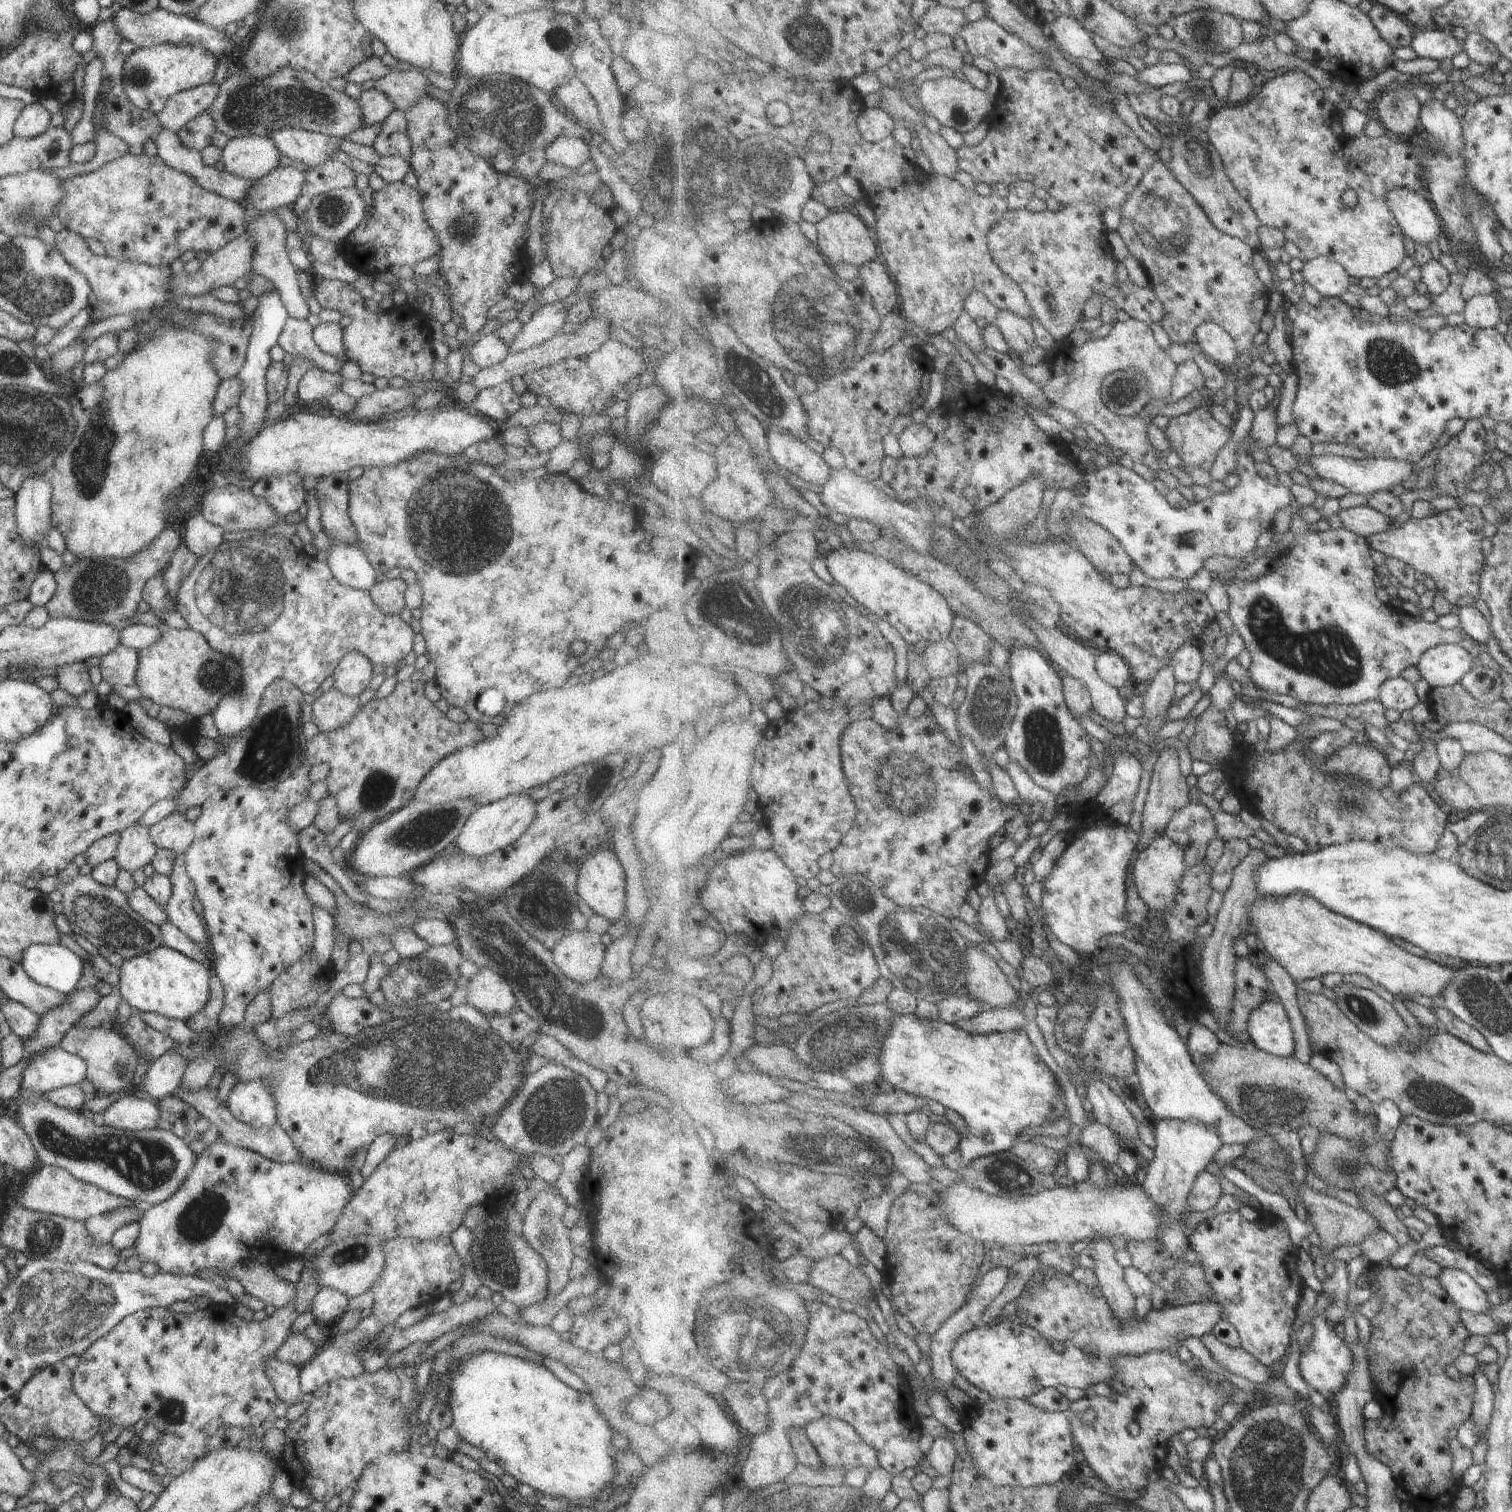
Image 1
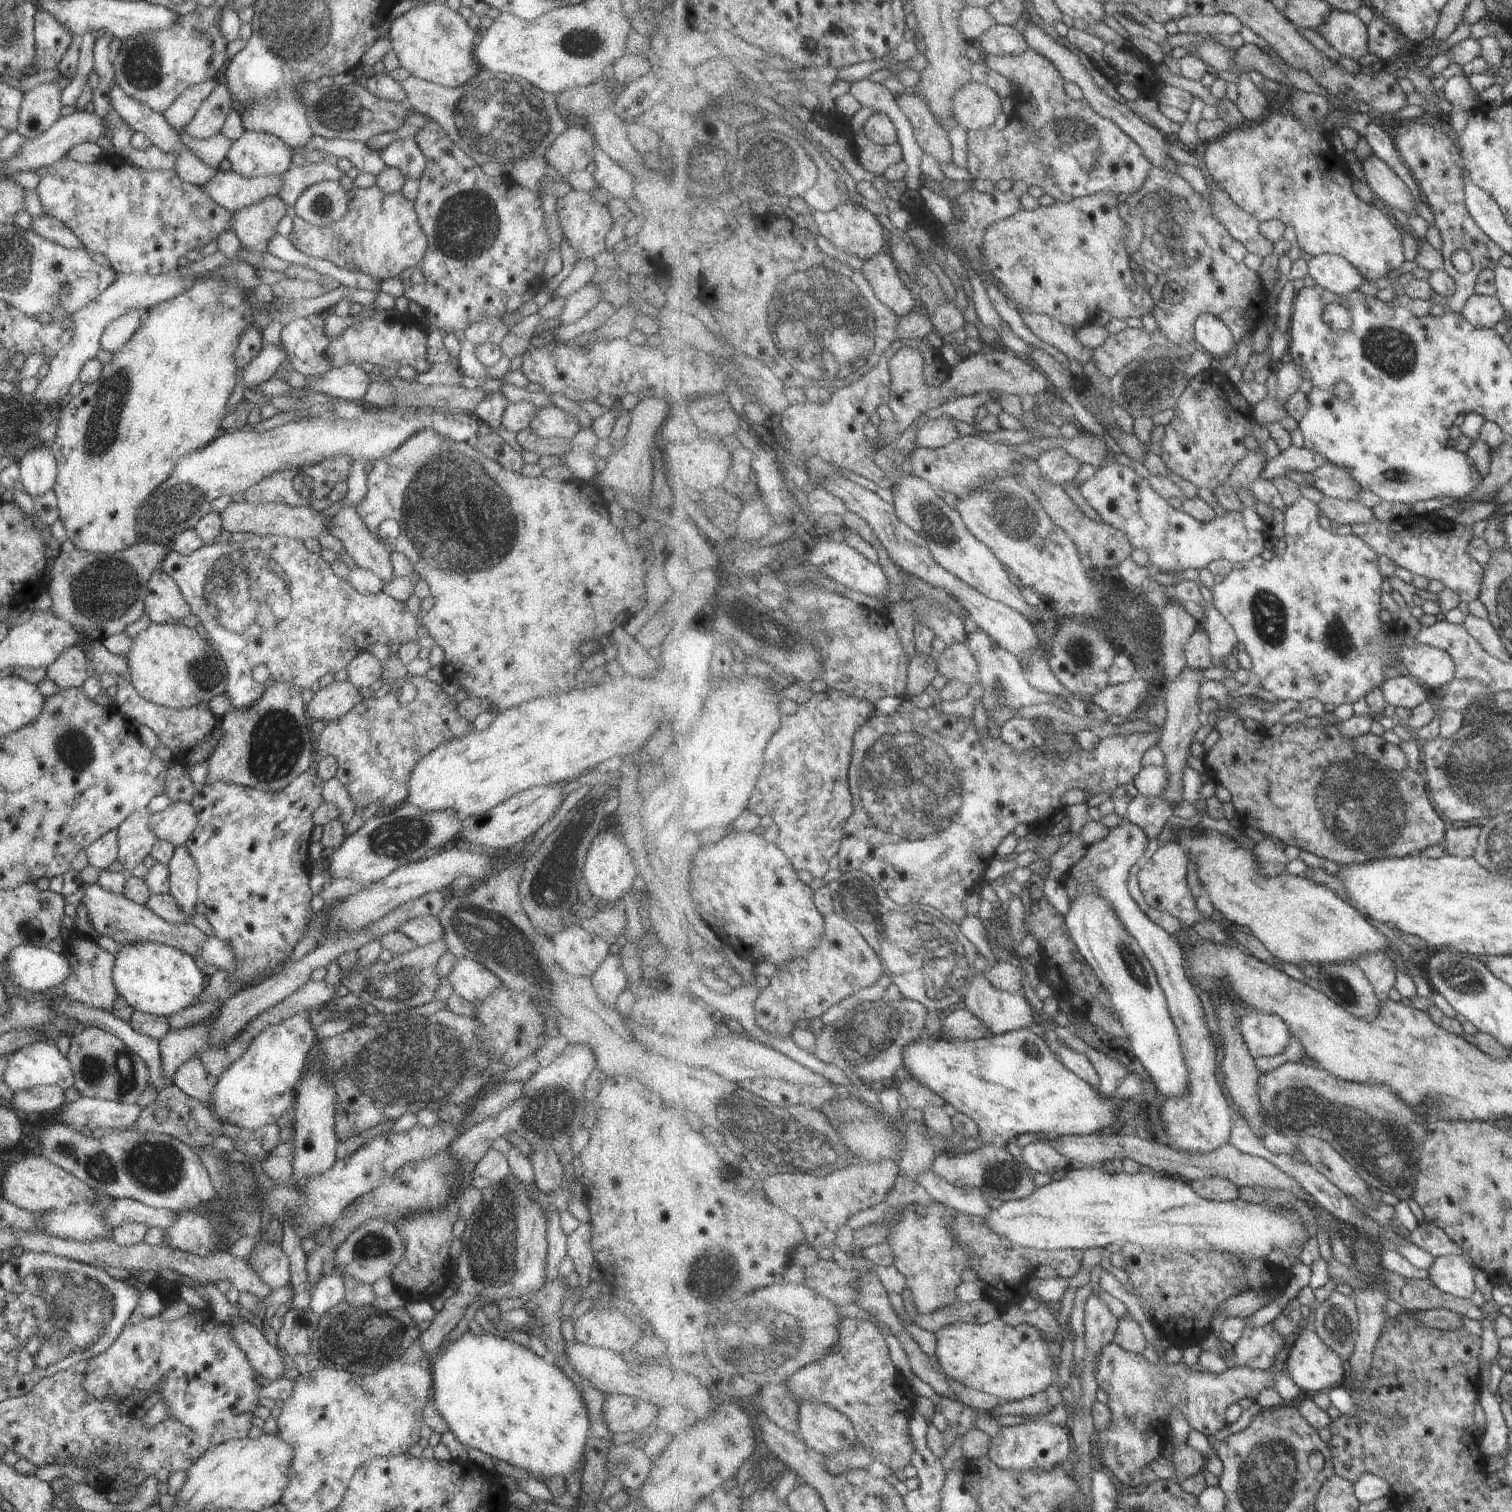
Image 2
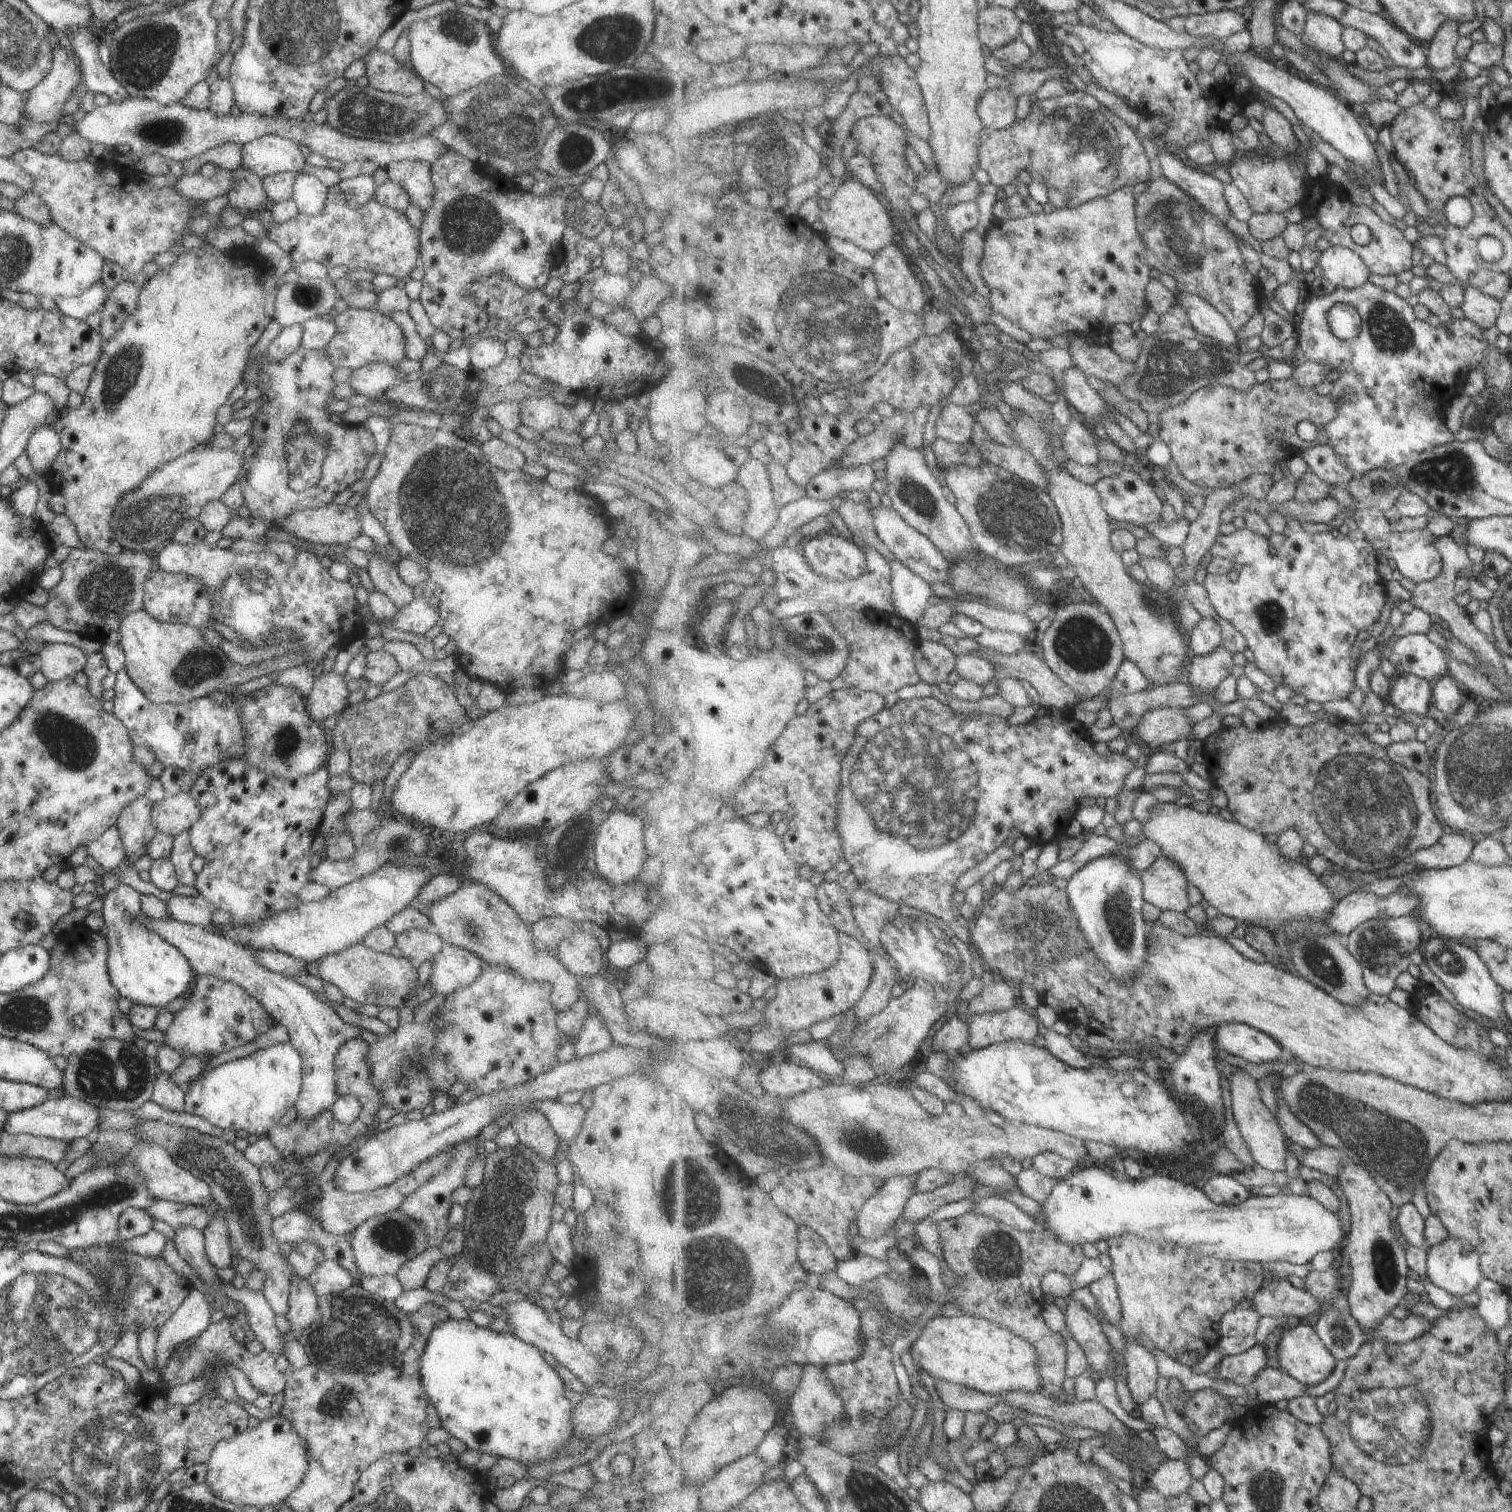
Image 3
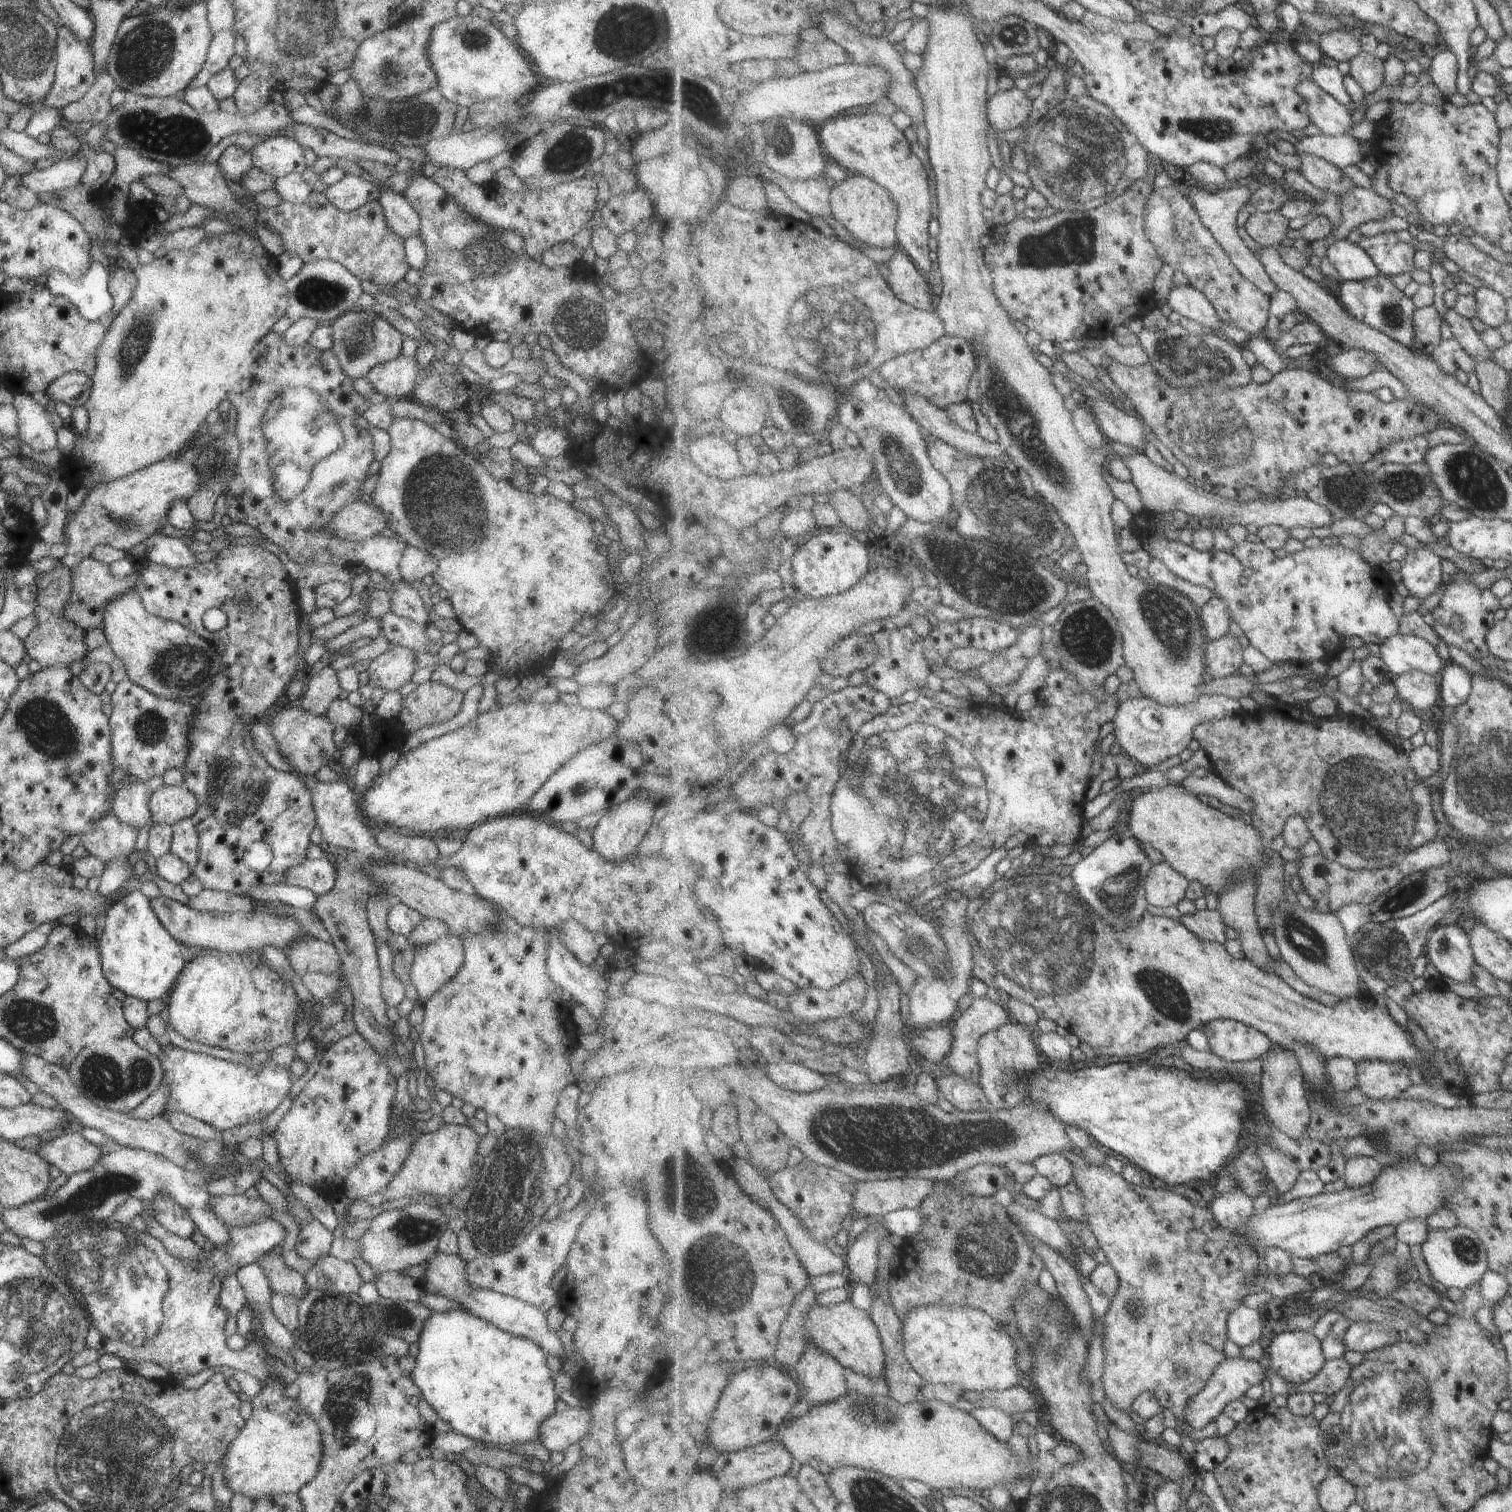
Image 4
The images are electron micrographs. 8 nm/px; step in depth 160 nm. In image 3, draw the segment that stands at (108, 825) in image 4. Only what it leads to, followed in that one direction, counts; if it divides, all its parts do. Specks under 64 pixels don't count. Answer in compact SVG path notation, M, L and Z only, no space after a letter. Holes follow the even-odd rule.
M117 825L107 828L98 838L85 846L88 854L102 866L102 868L117 868L125 858L125 848L122 844Z

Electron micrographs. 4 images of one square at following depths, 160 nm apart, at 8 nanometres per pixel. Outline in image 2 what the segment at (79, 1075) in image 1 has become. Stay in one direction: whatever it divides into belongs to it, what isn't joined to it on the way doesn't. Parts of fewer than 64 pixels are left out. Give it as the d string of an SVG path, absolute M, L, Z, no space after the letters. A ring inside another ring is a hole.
M34 1041L21 1046L11 1053L2 1076L2 1079L13 1092L40 1085L58 1085L66 1090L73 1086L75 1074L70 1062L63 1056L56 1044L48 1041Z

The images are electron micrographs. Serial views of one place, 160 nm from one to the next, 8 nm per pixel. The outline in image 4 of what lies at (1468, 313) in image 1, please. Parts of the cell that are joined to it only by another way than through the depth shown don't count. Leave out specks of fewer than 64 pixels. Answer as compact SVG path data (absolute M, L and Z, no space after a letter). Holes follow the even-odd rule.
M1490 287L1476 290L1477 317L1486 325L1497 329L1506 323L1506 299Z

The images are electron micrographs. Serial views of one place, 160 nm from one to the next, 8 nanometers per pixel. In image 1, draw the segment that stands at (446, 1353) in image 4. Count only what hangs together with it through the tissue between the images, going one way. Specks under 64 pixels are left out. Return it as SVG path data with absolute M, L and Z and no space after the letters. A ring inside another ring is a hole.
M478 1351L466 1359L457 1369L454 1369L447 1378L449 1387L448 1404L451 1408L453 1419L452 1426L458 1430L458 1434L472 1446L484 1451L488 1460L499 1464L507 1474L513 1476L517 1482L523 1482L532 1486L538 1495L546 1494L556 1498L566 1498L570 1502L577 1502L579 1498L598 1499L605 1488L613 1481L617 1471L615 1470L615 1456L617 1452L611 1446L612 1431L607 1423L607 1414L599 1413L592 1400L591 1393L583 1393L562 1383L554 1374L544 1367L544 1365L522 1359L507 1353L496 1353L495 1351Z

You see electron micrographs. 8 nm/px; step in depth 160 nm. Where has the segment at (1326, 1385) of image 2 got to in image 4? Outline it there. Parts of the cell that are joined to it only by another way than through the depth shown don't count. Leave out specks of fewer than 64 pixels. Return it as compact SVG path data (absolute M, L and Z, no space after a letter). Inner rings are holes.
M1313 1330L1273 1336L1269 1354L1273 1373L1295 1385L1314 1380L1328 1362L1323 1342Z

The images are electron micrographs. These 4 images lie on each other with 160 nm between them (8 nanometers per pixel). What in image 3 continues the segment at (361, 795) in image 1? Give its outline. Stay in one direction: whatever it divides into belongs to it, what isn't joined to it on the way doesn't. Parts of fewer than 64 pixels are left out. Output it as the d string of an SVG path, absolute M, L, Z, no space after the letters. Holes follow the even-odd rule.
M418 673L417 676L402 686L398 686L392 692L380 693L374 699L361 701L357 704L348 704L344 708L337 725L331 730L332 744L335 749L347 750L351 756L351 763L347 772L351 774L355 784L366 783L371 786L375 780L385 779L388 776L394 761L406 750L415 749L418 752L422 746L428 744L428 736L434 730L448 728L448 726L450 726L450 730L456 730L466 722L470 722L466 716L466 708L458 703L453 686L448 685L440 676ZM404 695L407 695L407 699L401 701L399 698Z

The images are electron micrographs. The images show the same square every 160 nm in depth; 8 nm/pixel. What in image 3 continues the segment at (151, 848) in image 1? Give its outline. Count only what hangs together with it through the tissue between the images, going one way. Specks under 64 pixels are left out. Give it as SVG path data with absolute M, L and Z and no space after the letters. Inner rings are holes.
M144 794L129 802L120 813L117 827L122 837L125 856L134 864L146 851L150 839L157 833L151 819L153 802Z

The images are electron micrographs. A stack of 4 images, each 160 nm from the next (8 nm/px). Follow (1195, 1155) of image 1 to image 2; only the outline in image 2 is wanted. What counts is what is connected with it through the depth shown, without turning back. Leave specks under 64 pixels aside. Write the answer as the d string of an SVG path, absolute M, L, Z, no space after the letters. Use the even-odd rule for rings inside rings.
M1126 818L1118 826L1115 826L1113 829L1111 829L1110 836L1106 840L1103 840L1102 844L1096 844L1094 846L1088 847L1088 854L1084 857L1083 860L1078 862L1078 864L1074 865L1064 875L1064 878L1061 881L1068 893L1068 897L1070 898L1071 903L1073 903L1073 900L1081 893L1082 889L1085 889L1088 885L1094 885L1099 890L1099 893L1117 910L1117 913L1120 915L1122 922L1126 925L1126 928L1130 931L1130 934L1133 934L1138 939L1138 942L1141 943L1142 948L1146 951L1148 958L1153 962L1154 968L1157 970L1159 978L1161 979L1162 988L1164 988L1165 993L1167 994L1167 998L1169 999L1170 1010L1172 1011L1174 1020L1181 1034L1181 1041L1182 1046L1184 1047L1186 1062L1189 1064L1190 1070L1192 1071L1193 1080L1192 1089L1189 1090L1189 1093L1187 1095L1184 1095L1179 1099L1177 1099L1176 1097L1172 1097L1171 1099L1168 1099L1166 1101L1164 1105L1164 1118L1166 1118L1166 1120L1164 1121L1167 1122L1165 1129L1167 1131L1168 1137L1170 1138L1170 1145L1176 1147L1178 1150L1186 1151L1187 1153L1209 1153L1221 1149L1222 1146L1231 1142L1235 1120L1234 1116L1230 1114L1230 1110L1232 1110L1232 1108L1230 1108L1230 1097L1227 1097L1225 1095L1225 1090L1222 1090L1222 1086L1220 1086L1220 1082L1218 1082L1218 1076L1216 1076L1216 1066L1218 1066L1218 1060L1216 1060L1216 1056L1218 1056L1218 1046L1216 1046L1215 1043L1215 1034L1212 1033L1212 1030L1210 1030L1210 1026L1208 1026L1208 1018L1206 1018L1206 1010L1204 1010L1204 1008L1207 1006L1207 1002L1204 1002L1205 998L1202 997L1202 994L1200 994L1200 992L1198 992L1194 984L1190 982L1191 978L1188 978L1188 976L1186 975L1187 968L1185 966L1184 958L1185 946L1178 942L1176 936L1170 934L1170 932L1168 932L1165 928L1162 928L1162 926L1160 926L1159 924L1156 924L1148 916L1148 913L1144 912L1144 910L1140 908L1140 904L1138 904L1138 902L1136 902L1136 900L1132 898L1132 894L1130 894L1130 886L1128 886L1128 884L1130 884L1130 872L1132 872L1132 868L1134 868L1134 866L1136 866L1138 862L1141 863L1141 861L1145 859L1144 856L1146 856L1146 852L1148 852L1148 848L1150 848L1150 841L1151 838L1146 834L1146 832L1144 832L1144 830L1142 830L1142 828L1140 828L1140 826L1134 824L1130 819Z

